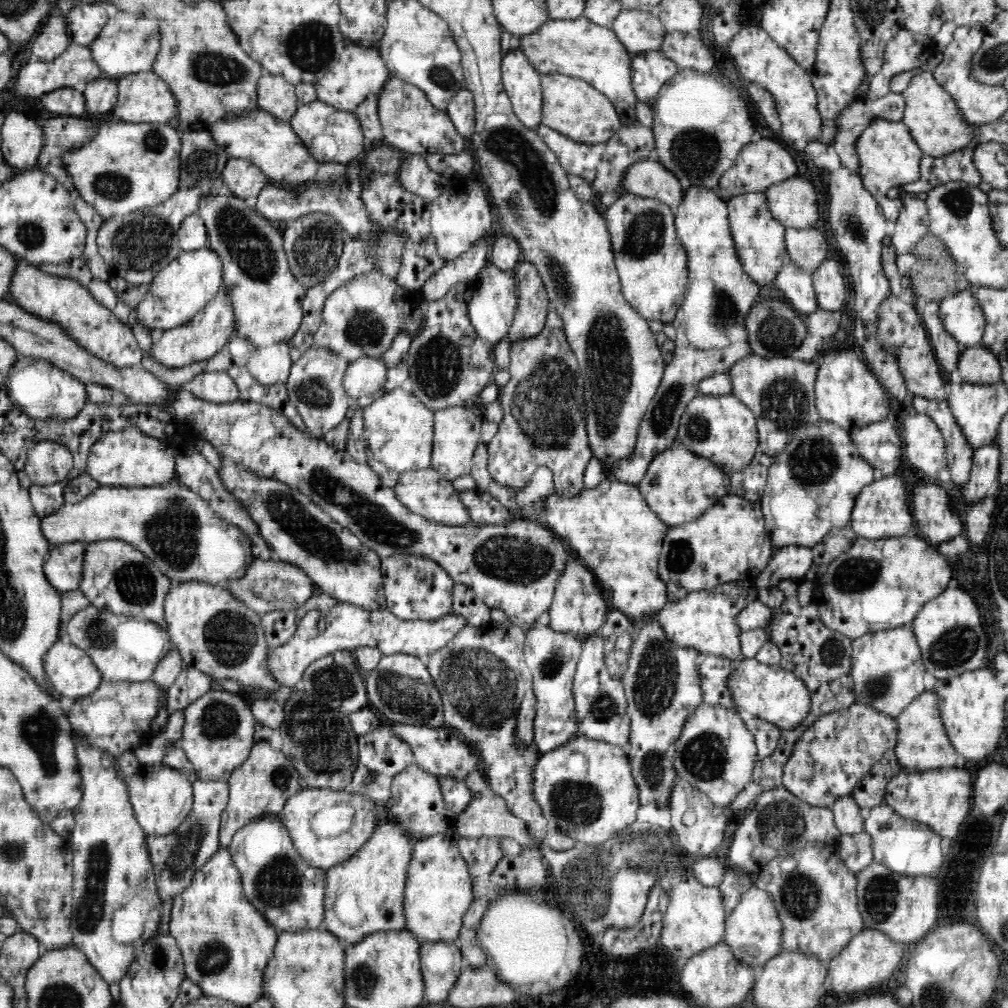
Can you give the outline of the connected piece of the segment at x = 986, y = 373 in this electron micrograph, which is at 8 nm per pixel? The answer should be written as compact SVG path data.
M979 343L961 347L958 370L965 382L974 385L1001 385L1002 368L994 351Z

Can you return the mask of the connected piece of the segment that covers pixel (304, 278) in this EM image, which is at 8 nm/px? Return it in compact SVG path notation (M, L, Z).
M314 212L308 216L300 216L298 220L292 220L280 227L283 249L287 254L290 270L300 285L310 289L330 278L340 260L346 238L341 224L334 220L333 216Z

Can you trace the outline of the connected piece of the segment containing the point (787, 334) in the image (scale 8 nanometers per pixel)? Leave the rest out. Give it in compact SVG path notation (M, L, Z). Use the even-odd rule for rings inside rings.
M776 300L759 301L746 318L746 335L753 355L764 358L791 356L807 335L805 316Z

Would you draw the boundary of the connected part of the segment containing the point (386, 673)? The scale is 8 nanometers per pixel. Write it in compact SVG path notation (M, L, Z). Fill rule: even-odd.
M394 653L383 655L377 667L366 678L370 705L384 714L387 722L426 725L430 728L448 726L444 718L442 697L434 688L432 675L421 657Z

